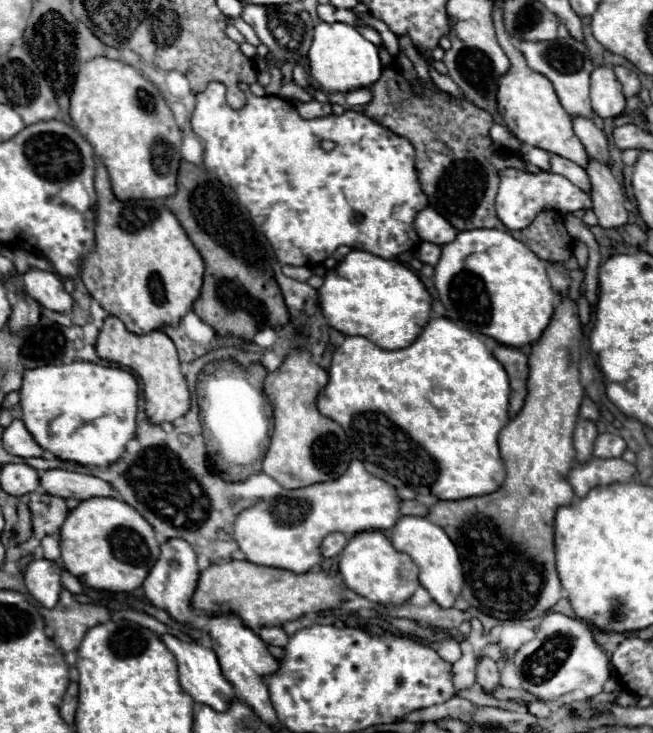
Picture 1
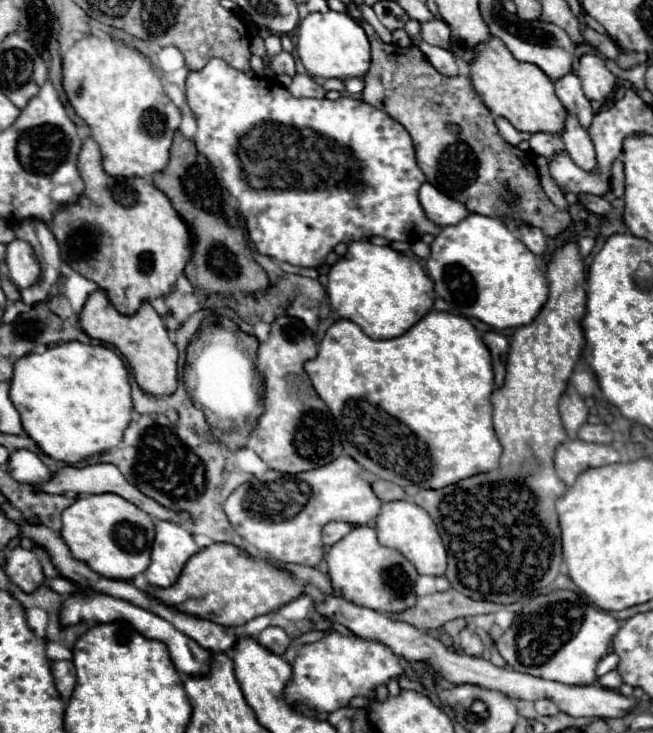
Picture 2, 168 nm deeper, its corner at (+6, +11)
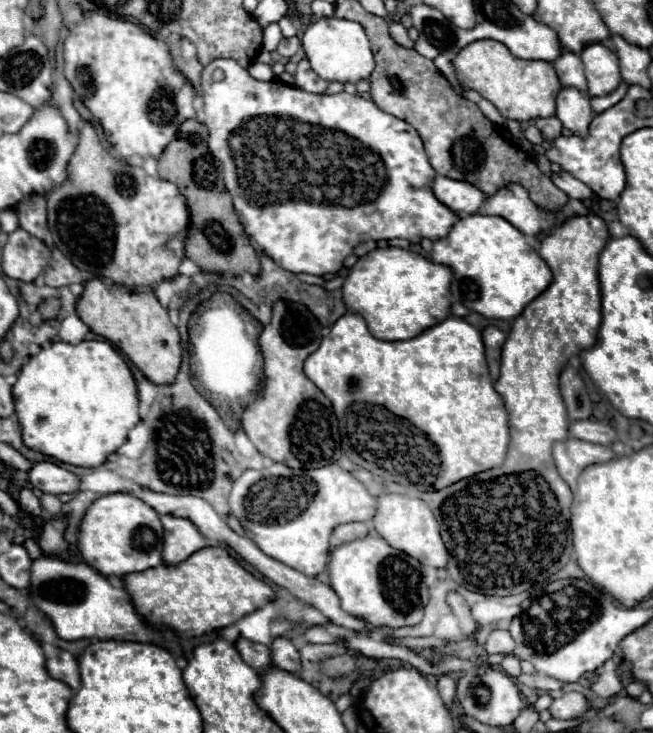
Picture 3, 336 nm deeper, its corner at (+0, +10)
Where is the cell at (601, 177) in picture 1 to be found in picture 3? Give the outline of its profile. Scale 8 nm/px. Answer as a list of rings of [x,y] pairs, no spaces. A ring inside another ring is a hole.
[[[562,88],[556,98],[556,118],[574,136],[586,138],[588,126],[592,122],[590,100],[582,96],[576,88]]]

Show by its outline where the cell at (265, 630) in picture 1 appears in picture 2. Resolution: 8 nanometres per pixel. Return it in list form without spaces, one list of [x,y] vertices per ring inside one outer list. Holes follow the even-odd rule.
[[[266,627],[260,635],[258,635],[258,643],[262,647],[266,647],[268,651],[276,653],[276,655],[284,655],[288,645],[290,645],[290,637],[284,633],[284,629],[280,627]]]

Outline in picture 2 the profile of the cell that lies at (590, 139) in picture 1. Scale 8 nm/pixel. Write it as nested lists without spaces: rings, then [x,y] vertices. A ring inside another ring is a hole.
[[[566,73],[564,77],[556,79],[554,87],[556,87],[556,95],[564,103],[564,107],[572,109],[572,113],[576,113],[576,117],[580,117],[580,123],[588,129],[588,125],[592,123],[592,117],[594,117],[594,109],[582,91],[580,79],[574,73]]]

